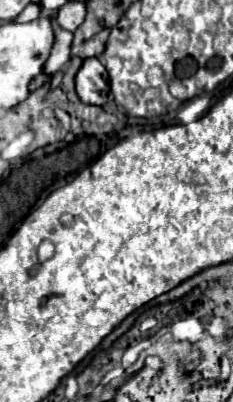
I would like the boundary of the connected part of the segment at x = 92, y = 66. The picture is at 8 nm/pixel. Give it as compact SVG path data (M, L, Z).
M86 58L76 74L76 92L86 104L104 104L108 100L108 72L100 58Z

